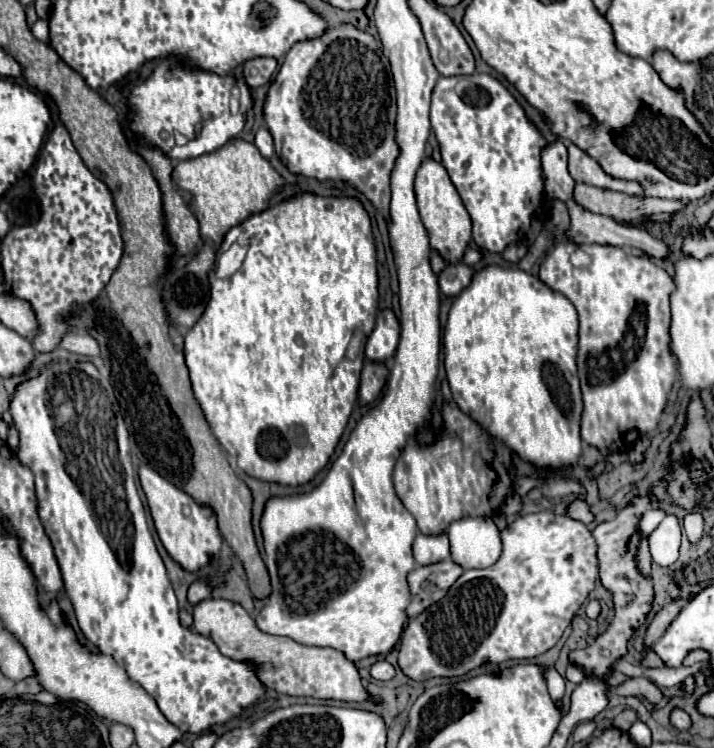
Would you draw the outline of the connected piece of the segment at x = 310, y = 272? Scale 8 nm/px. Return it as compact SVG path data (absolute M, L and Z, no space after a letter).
M300 194L288 202L282 202L278 206L272 206L260 214L250 216L242 224L234 226L222 246L248 246L248 254L244 260L244 268L240 268L236 274L228 278L216 278L210 276L210 302L206 306L206 312L196 322L196 326L190 328L184 342L186 352L186 366L190 370L192 390L196 400L200 402L204 416L222 444L222 448L236 458L236 464L240 470L244 470L248 476L264 480L264 482L276 482L284 486L300 486L310 482L318 470L322 470L330 456L334 454L340 436L346 428L346 422L352 414L352 408L358 398L358 382L360 372L364 364L364 356L356 356L354 360L348 358L346 350L350 346L350 340L356 330L362 334L370 334L374 328L374 316L378 306L378 274L376 274L376 250L374 250L374 238L370 228L370 218L362 204L354 198L320 198L314 194Z

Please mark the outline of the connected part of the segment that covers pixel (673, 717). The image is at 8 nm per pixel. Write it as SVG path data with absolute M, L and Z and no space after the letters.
M674 708L670 714L670 724L678 730L688 730L690 728L690 716L682 708Z

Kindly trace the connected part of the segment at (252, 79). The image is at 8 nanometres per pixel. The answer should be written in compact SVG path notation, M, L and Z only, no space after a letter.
M268 56L252 58L252 60L244 62L244 78L250 88L266 86L266 84L270 84L276 68L278 68L278 62L274 58L268 58Z

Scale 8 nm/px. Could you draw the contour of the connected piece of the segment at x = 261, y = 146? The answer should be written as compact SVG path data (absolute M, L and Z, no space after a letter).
M262 126L258 132L256 132L256 140L254 144L258 146L258 150L262 152L264 158L270 158L274 154L274 138L270 134L270 130L266 126Z

